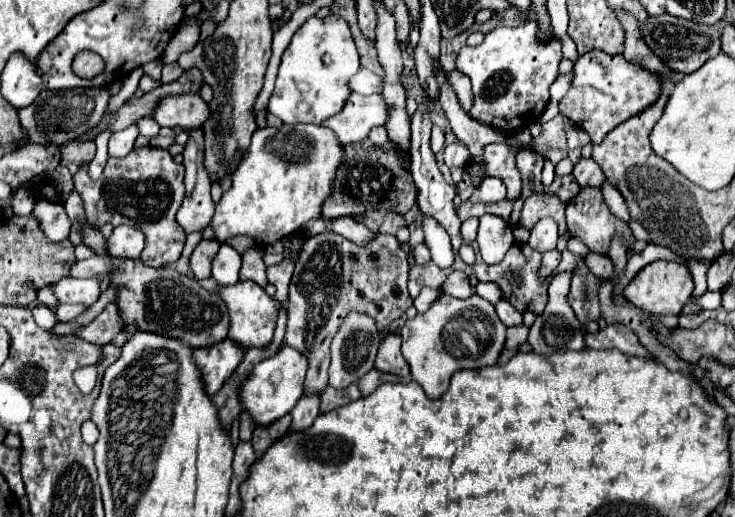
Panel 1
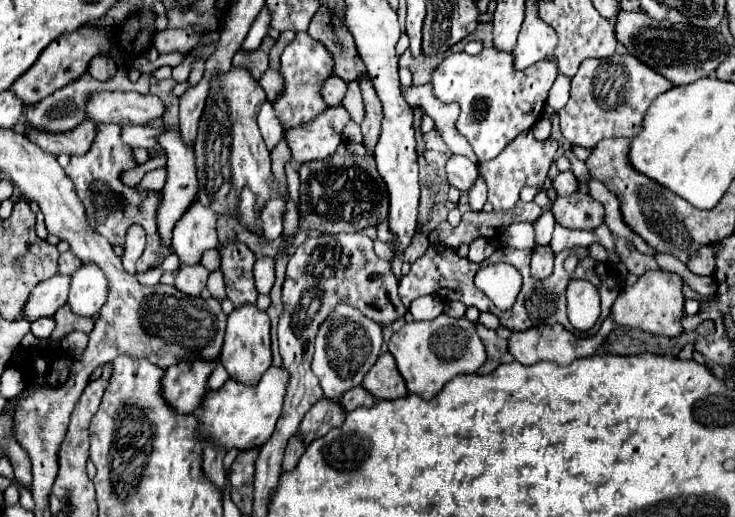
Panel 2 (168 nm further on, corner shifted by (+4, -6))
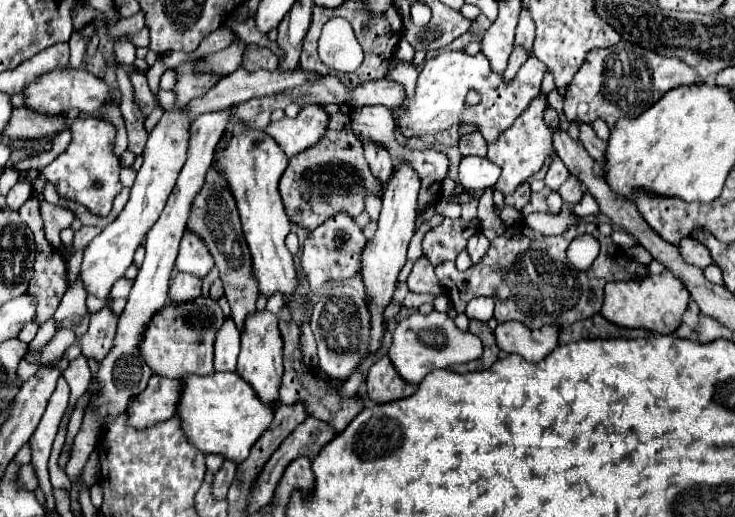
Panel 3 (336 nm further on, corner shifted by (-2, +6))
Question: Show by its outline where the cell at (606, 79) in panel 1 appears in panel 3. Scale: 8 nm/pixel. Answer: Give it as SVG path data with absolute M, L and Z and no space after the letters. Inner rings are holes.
M621 40L613 48L589 52L585 64L567 86L563 112L571 122L591 124L595 118L601 118L609 128L613 128L619 118L635 118L649 110L665 92L691 84L699 84L699 76L697 70L689 68L685 62Z

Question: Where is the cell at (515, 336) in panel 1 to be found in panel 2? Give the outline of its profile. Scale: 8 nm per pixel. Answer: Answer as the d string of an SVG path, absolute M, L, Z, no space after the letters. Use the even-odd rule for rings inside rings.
M479 324L479 336L483 336L483 340L487 344L487 362L483 364L483 368L479 372L489 374L501 364L501 356L507 352L507 340L499 338L495 330L483 328L481 324Z

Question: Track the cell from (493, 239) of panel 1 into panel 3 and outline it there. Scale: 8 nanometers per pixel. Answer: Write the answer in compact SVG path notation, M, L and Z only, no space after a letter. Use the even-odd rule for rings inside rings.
M481 234L471 236L467 242L467 252L471 256L471 262L477 264L483 258L483 254L487 252L487 248L489 248L489 240L485 236L481 236Z

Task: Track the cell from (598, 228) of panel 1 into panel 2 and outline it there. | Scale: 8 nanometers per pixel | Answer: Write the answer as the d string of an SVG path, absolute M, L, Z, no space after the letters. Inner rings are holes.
M575 192L571 196L559 196L553 202L555 220L571 230L587 230L593 232L603 224L605 208L599 206L597 200L591 200L587 192Z

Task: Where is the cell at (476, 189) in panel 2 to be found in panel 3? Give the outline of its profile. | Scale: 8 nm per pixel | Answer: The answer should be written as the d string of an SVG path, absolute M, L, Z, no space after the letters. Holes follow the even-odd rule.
M487 188L483 192L483 196L479 198L479 214L477 214L479 222L481 222L481 232L493 240L497 236L501 236L505 232L505 226L501 224L501 220L495 216L493 212L493 190Z

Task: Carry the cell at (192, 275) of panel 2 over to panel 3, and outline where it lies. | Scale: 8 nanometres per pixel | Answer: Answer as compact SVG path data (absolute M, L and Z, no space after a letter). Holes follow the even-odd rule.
M177 274L171 288L169 288L169 302L171 304L185 304L187 300L195 300L201 294L201 280L189 274Z

